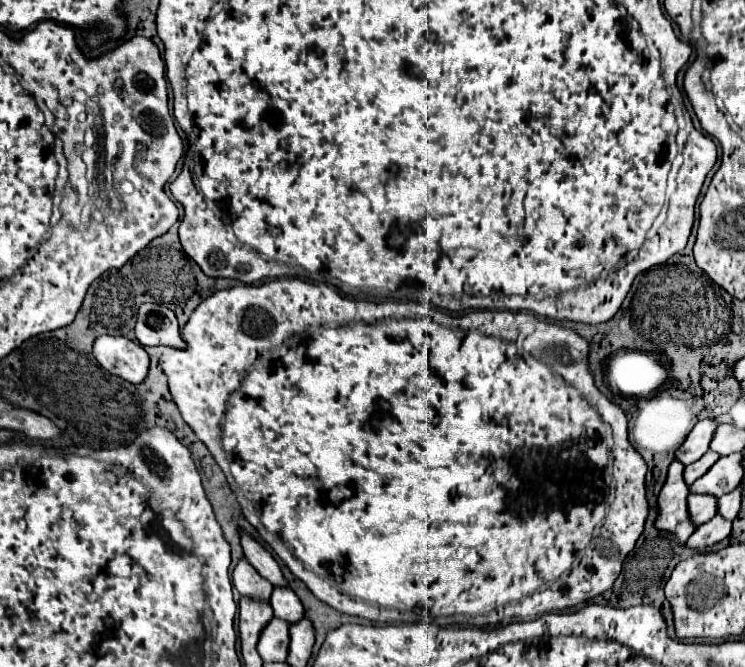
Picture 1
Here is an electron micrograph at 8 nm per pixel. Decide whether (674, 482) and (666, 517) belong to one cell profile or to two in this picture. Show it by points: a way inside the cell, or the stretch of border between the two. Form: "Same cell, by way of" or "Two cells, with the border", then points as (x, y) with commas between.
Same cell, by way of (668, 500)

